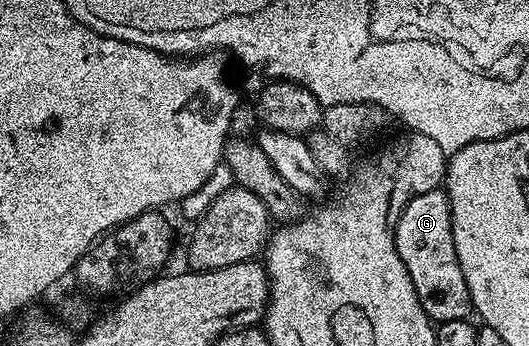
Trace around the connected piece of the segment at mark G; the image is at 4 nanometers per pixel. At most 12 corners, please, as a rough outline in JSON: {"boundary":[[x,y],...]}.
{"boundary":[[447,190],[418,193],[396,248],[433,324],[473,314]]}

